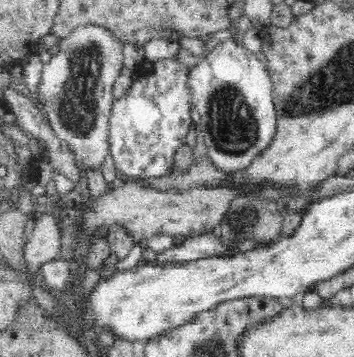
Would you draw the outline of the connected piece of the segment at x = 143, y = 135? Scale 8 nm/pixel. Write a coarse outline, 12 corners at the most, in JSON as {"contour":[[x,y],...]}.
{"contour":[[143,61],[115,98],[109,152],[163,179],[191,134],[191,67]]}

